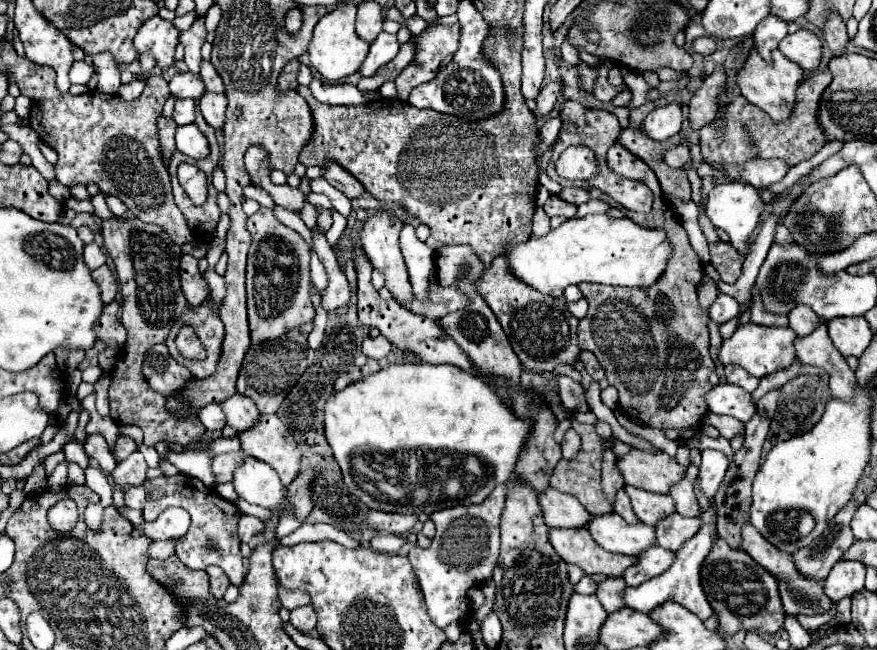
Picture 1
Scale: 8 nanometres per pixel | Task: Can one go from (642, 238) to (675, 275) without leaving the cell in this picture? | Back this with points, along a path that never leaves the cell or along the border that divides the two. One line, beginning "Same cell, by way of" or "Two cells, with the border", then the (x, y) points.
Two cells, with the border (649, 287), (654, 285), (666, 271), (669, 259), (672, 257), (672, 245), (664, 229), (643, 227), (643, 225), (635, 223), (629, 216), (626, 216)

